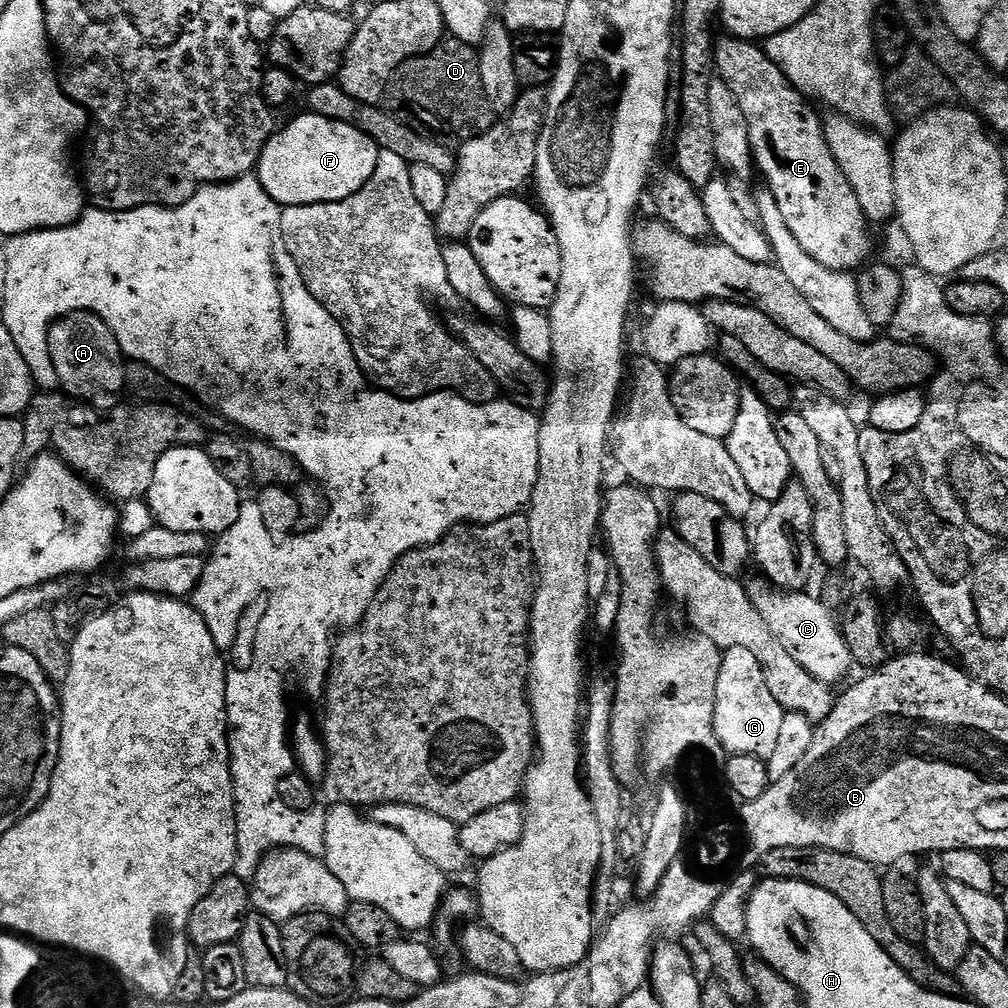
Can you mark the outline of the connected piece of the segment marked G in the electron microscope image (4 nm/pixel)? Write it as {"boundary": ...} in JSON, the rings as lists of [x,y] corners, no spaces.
{"boundary":[[[739,646],[727,649],[719,674],[714,718],[720,748],[733,756],[772,756],[778,746],[778,738],[786,731],[784,719],[785,710],[778,698],[770,694],[770,686],[758,658],[754,658],[750,650],[741,650]]]}

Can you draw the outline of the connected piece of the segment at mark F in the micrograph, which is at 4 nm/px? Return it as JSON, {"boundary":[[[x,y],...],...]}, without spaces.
{"boundary":[[[303,114],[284,129],[273,131],[260,155],[260,185],[284,208],[325,204],[350,198],[374,174],[382,151],[365,132],[330,118]]]}

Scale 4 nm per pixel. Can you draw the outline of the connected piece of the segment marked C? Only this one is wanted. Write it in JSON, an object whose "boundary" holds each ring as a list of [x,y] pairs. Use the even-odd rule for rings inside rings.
{"boundary":[[[763,578],[747,581],[746,587],[750,602],[754,602],[758,614],[762,614],[774,638],[782,642],[786,654],[790,654],[790,658],[794,658],[794,662],[798,662],[802,670],[814,674],[814,678],[829,686],[845,683],[843,680],[847,678],[848,671],[854,668],[854,661],[844,641],[841,625],[832,610],[815,595],[808,596],[807,591],[786,592],[773,588]]]}

